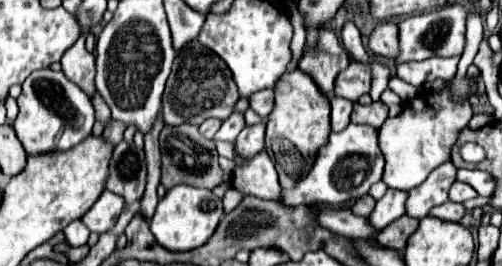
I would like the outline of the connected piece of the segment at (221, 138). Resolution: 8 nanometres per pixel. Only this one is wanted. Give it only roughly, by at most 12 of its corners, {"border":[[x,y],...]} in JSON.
{"border":[[234,112],[214,136],[214,142],[234,142],[244,128],[244,116]]}

